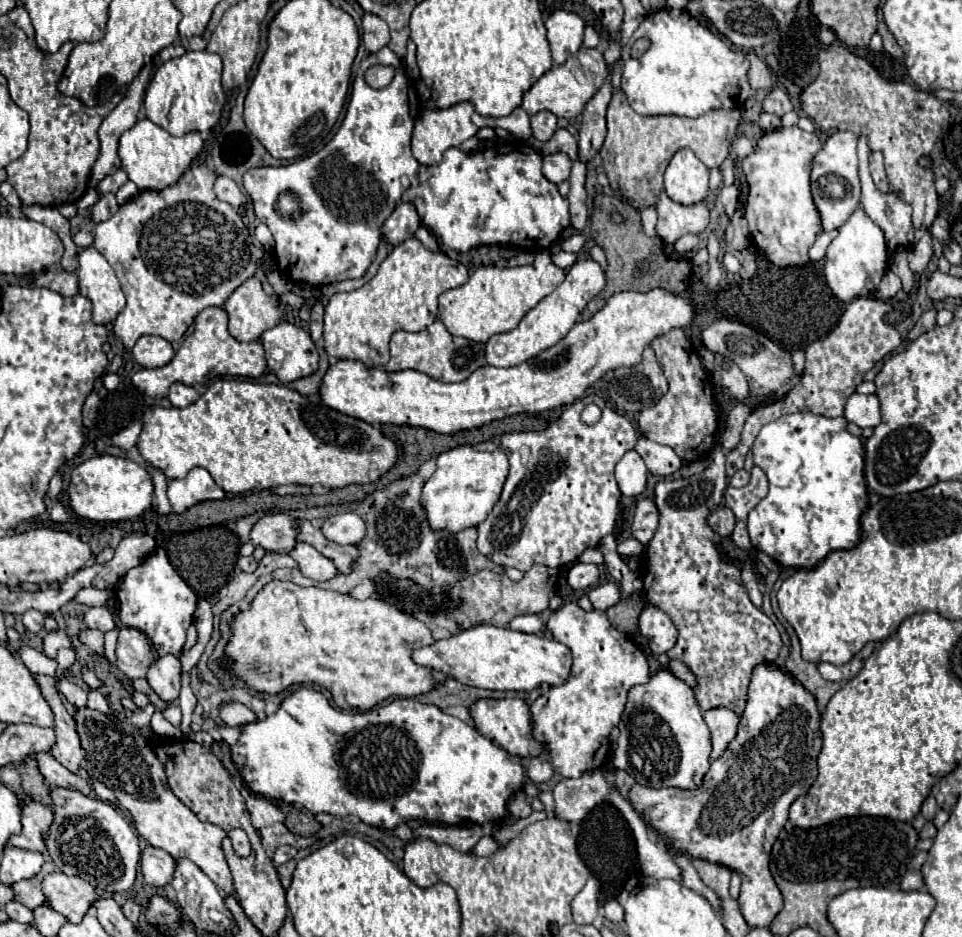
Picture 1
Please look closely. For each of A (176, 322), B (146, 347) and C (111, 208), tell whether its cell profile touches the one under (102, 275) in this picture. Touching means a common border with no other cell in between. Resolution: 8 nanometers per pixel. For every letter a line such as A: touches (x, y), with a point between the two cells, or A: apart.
A: touches (117, 279)
B: apart
C: apart

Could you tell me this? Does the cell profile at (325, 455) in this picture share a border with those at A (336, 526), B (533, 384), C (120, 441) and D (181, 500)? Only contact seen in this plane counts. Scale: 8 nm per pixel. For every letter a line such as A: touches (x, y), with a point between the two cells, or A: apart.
A: apart
B: touches (349, 415)
C: touches (139, 432)
D: touches (208, 472)

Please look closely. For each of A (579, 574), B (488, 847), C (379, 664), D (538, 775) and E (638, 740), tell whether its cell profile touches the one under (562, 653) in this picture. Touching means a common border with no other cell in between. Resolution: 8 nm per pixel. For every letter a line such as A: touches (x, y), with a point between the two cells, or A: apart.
A: apart
B: apart
C: touches (418, 663)
D: apart
E: apart

